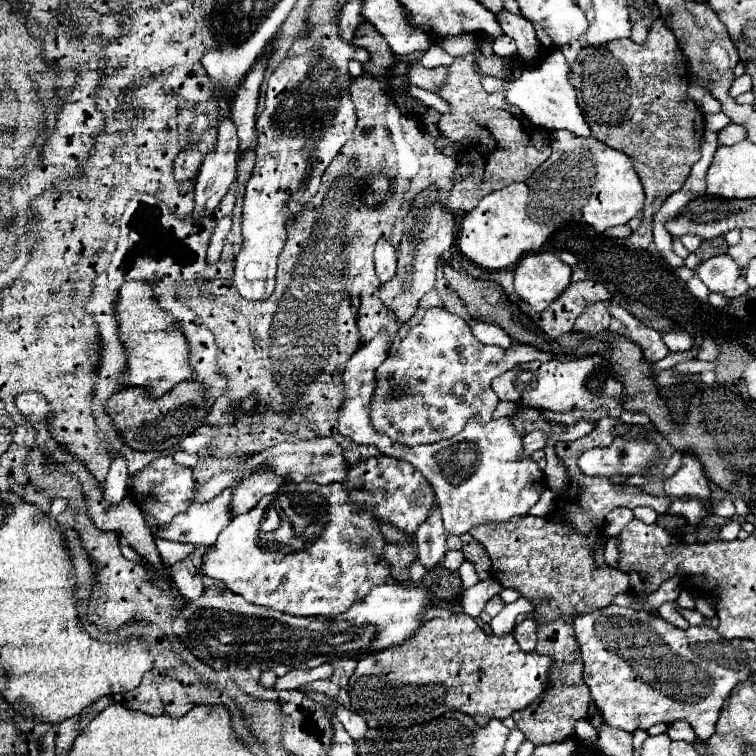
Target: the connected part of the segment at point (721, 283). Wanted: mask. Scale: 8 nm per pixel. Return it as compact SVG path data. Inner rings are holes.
M714 256L706 262L702 262L696 268L696 274L702 278L702 282L708 286L710 292L730 292L740 276L740 268L732 258L724 256Z

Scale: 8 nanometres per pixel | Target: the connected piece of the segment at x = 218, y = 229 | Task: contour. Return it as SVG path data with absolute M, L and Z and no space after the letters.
M224 216L224 218L220 218L220 220L216 222L216 226L214 226L214 230L212 230L210 246L208 246L208 260L210 260L210 262L214 262L214 260L220 258L222 244L224 244L224 240L226 240L226 234L228 234L230 226L232 226L232 220L230 220L228 216Z

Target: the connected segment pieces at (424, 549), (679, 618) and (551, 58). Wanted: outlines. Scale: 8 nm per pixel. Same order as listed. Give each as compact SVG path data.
M438 508L436 512L432 512L432 516L428 516L428 524L422 524L418 528L416 544L418 544L418 560L428 572L440 566L448 548L446 548L446 532Z
M664 602L662 606L660 606L660 616L666 620L666 622L670 622L672 626L676 626L676 628L690 628L690 624L688 624L688 620L678 612L678 602Z
M552 50L538 68L522 72L522 76L518 80L496 80L496 78L488 78L484 80L484 88L486 92L496 92L502 90L508 98L508 102L512 102L514 106L520 106L522 114L526 118L532 120L532 124L536 126L544 126L548 130L568 130L574 136L592 136L578 104L576 104L576 94L572 84L568 82L568 64L562 56L560 50Z

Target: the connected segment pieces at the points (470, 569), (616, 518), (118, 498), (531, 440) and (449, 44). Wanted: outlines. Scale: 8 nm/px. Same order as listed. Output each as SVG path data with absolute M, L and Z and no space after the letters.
M464 562L458 572L460 572L460 576L462 576L462 586L464 586L465 589L474 585L474 579L477 579L477 574L474 566L472 566L470 562Z
M616 508L616 510L612 510L612 512L606 516L606 528L604 528L604 534L606 534L608 538L618 536L620 530L622 530L632 518L634 518L634 514L632 514L630 508Z
M114 456L110 472L106 476L106 484L104 484L104 500L110 506L116 506L124 500L124 496L126 496L126 478L128 478L128 470L126 470L124 460L120 456Z
M530 432L526 438L524 438L524 456L532 456L534 450L540 450L544 448L544 440L548 438L546 432Z
M472 34L450 36L448 40L438 40L438 44L440 44L450 56L466 56L468 52L480 50L480 46L478 46L478 42L474 40Z

